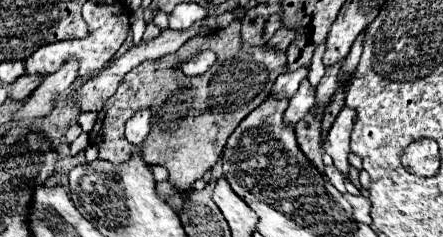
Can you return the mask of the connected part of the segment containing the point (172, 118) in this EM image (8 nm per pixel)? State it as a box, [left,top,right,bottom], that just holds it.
[97,20,287,190]

